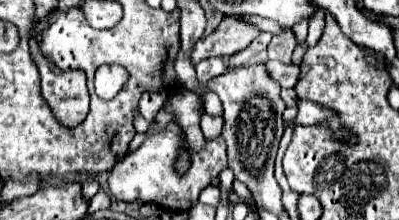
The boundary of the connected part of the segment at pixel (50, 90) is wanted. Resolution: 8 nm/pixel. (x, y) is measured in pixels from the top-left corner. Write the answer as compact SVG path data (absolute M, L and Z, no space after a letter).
M35 30L29 32L29 50L31 50L31 58L35 62L35 66L39 68L41 80L41 93L55 120L67 128L73 128L77 124L83 122L83 118L87 116L89 110L89 92L87 92L87 84L85 84L85 72L83 70L61 70L59 66L55 66L51 60L47 60L35 40Z

